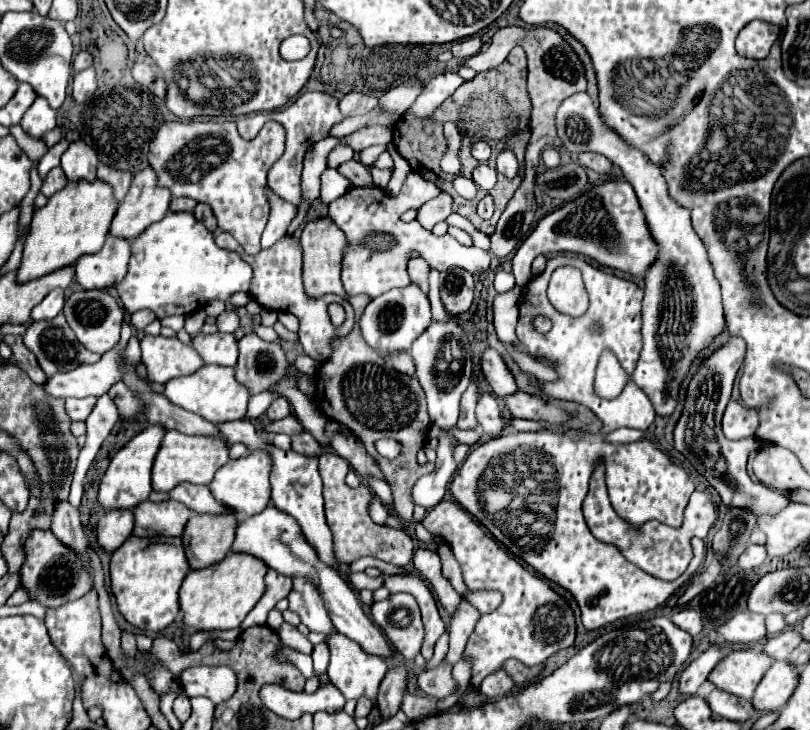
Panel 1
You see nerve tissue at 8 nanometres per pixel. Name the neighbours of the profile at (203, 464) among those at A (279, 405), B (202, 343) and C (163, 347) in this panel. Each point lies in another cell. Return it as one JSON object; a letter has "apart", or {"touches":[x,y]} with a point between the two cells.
{"A":"apart","B":"apart","C":"apart"}

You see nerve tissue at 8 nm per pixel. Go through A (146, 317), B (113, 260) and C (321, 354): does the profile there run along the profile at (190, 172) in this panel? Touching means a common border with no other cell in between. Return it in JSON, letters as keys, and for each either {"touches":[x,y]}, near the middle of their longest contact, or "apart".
{"A":"apart","B":"apart","C":{"touches":[239,242]}}

